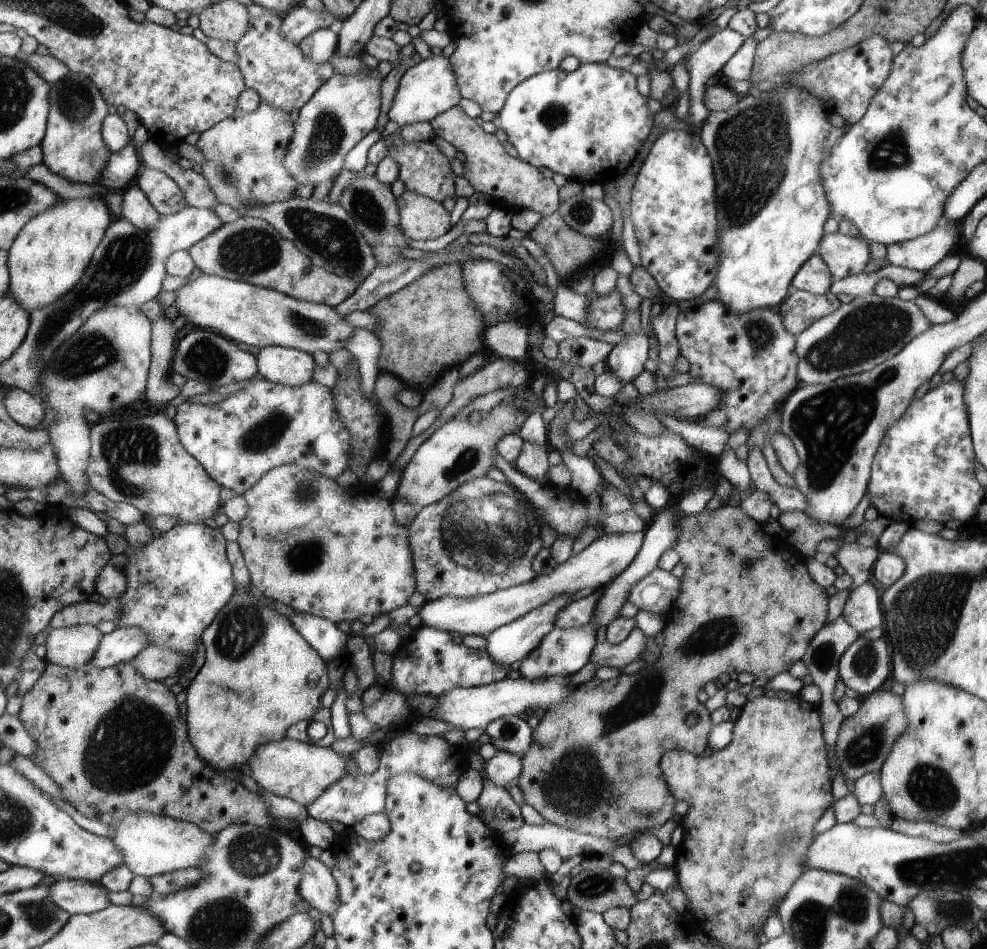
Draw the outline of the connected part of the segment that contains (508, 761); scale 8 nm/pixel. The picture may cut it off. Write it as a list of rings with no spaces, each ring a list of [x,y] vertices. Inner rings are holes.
[[[498,751],[485,761],[483,772],[483,776],[495,785],[505,788],[508,784],[518,784],[523,772],[522,758],[514,753]]]

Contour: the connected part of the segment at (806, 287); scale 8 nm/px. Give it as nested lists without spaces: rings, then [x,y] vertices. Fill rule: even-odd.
[[[820,255],[812,256],[792,281],[794,289],[808,291],[815,295],[825,295],[832,285],[830,268]]]

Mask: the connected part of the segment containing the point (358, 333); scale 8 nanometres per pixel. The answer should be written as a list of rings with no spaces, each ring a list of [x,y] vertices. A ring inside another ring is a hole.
[[[356,328],[355,333],[343,344],[343,347],[350,350],[359,362],[363,395],[378,405],[378,399],[374,394],[374,383],[380,373],[377,365],[382,350],[379,338],[370,331]]]

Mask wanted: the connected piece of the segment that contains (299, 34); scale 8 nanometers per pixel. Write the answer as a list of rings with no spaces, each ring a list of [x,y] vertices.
[[[297,4],[283,18],[280,32],[290,42],[300,44],[306,37],[310,37],[317,30],[329,27],[335,17],[324,10],[322,13],[308,10],[304,5]]]

